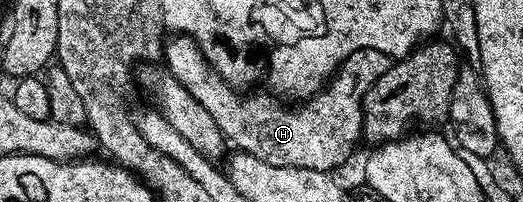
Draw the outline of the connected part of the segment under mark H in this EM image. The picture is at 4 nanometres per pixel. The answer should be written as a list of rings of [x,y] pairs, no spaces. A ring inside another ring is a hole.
[[[175,35],[172,38],[172,41],[170,38],[165,45],[165,68],[174,75],[177,83],[181,83],[181,87],[185,87],[185,91],[189,91],[189,95],[193,95],[193,99],[197,99],[197,103],[201,103],[201,107],[205,107],[205,111],[209,111],[209,115],[213,115],[213,123],[221,127],[224,138],[230,144],[232,141],[236,150],[253,155],[273,167],[305,167],[309,171],[322,173],[336,171],[335,169],[341,168],[350,159],[351,152],[355,149],[355,140],[357,142],[360,140],[363,130],[365,95],[369,87],[373,87],[373,83],[377,83],[377,79],[381,79],[381,75],[385,75],[385,71],[389,71],[393,63],[392,58],[385,56],[381,51],[369,49],[353,51],[339,64],[338,69],[331,74],[327,84],[318,93],[306,98],[302,104],[295,103],[292,104],[295,105],[292,109],[286,109],[285,106],[278,105],[275,102],[278,100],[267,91],[251,91],[248,92],[251,93],[248,97],[242,97],[239,94],[242,92],[236,86],[224,81],[223,76],[211,68],[193,38],[182,35]]]

